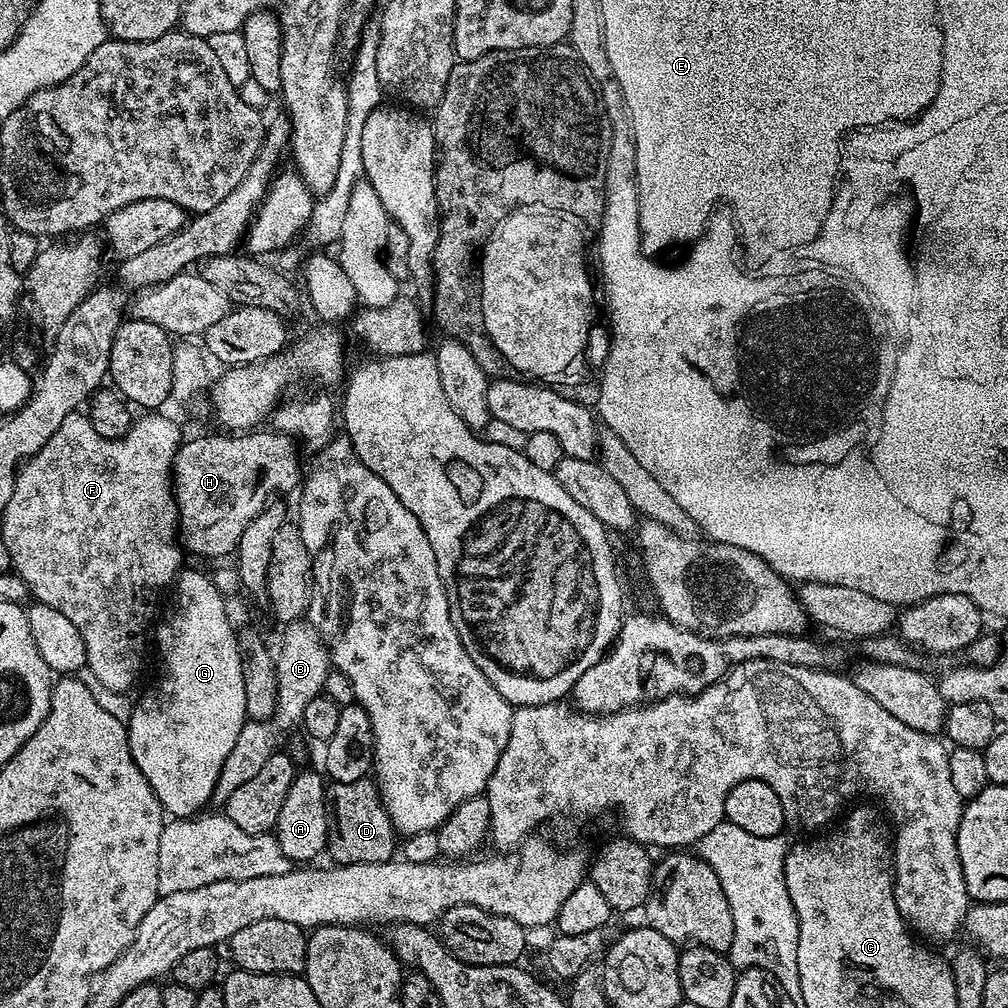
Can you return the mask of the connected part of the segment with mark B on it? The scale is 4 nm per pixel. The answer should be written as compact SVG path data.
M301 618L287 625L283 629L284 637L280 640L280 652L275 653L276 673L278 674L278 702L276 712L267 720L249 719L242 726L242 734L238 734L238 742L234 742L234 750L226 757L224 769L216 783L216 789L211 798L211 803L222 806L245 782L250 782L258 770L278 750L276 744L280 736L287 734L291 728L301 727L304 715L306 714L306 702L310 698L321 695L326 682L326 674L330 671L328 649L320 640L320 635L314 630L314 626L308 623L307 619Z

